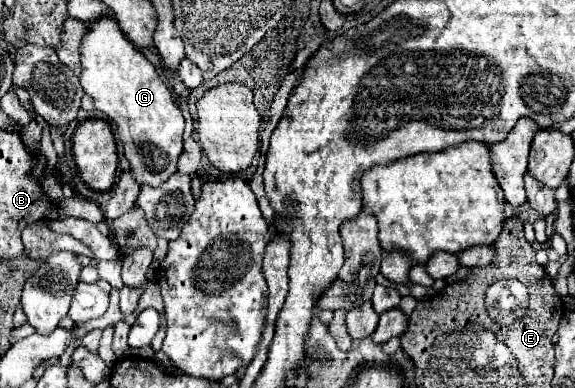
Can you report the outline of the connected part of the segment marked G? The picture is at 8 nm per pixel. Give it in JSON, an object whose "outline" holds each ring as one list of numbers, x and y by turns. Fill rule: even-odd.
{"outline":[[113,18,89,24,89,34,85,34,81,44,81,64,81,86,93,98,95,108,115,122,125,158,131,164,131,176,139,184,159,188,177,172,177,160,183,152,185,122,173,92,157,68,123,36]]}

